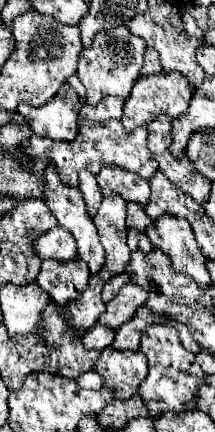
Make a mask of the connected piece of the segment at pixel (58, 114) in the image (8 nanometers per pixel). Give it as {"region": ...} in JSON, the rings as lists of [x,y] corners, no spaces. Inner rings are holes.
{"region":[[[68,84],[56,92],[56,96],[44,106],[28,106],[20,104],[18,112],[30,120],[30,128],[38,136],[46,136],[52,140],[72,142],[78,134],[78,114],[80,114],[80,98],[76,90]]]}

